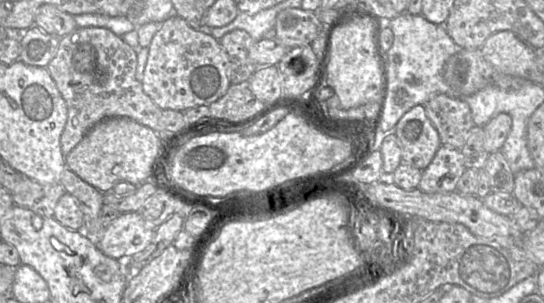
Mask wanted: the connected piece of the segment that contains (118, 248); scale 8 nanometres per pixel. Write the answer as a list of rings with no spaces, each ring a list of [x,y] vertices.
[[[139,212],[121,213],[106,229],[102,229],[98,248],[110,258],[128,262],[152,242],[154,232],[155,226]]]

